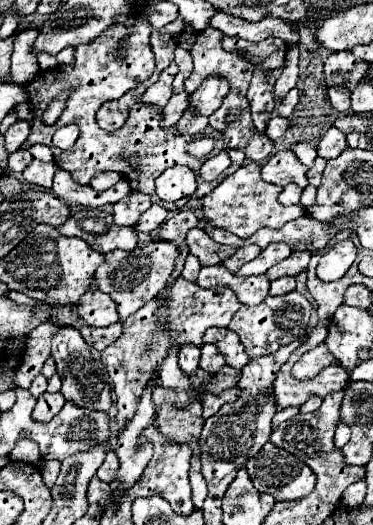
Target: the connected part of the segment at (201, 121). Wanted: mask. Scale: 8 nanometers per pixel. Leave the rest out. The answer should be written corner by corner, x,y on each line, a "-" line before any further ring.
189,105
181,117
181,121
177,123
179,133
189,133
189,135
197,135
199,131
203,131
207,127
207,117
205,115
195,115
193,105

